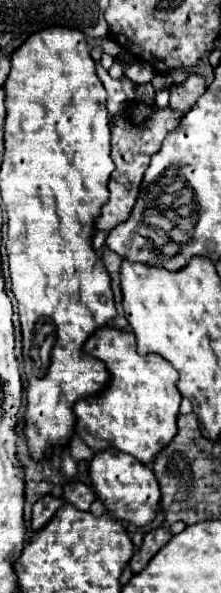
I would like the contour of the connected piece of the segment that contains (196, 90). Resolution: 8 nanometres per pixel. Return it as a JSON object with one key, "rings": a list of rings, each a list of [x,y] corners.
{"rings":[[[191,74],[183,84],[171,88],[171,108],[187,112],[203,92],[205,92],[205,80],[201,76]]]}

